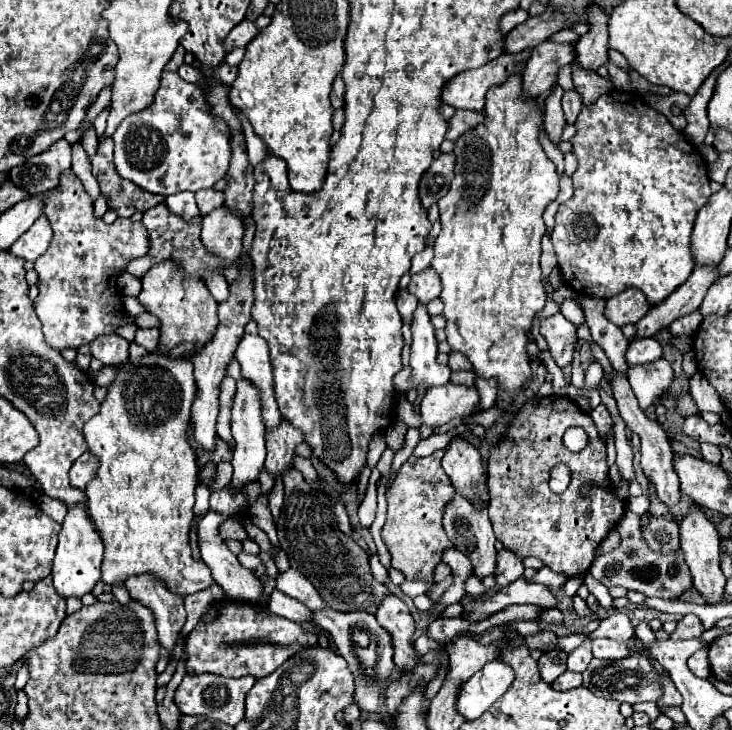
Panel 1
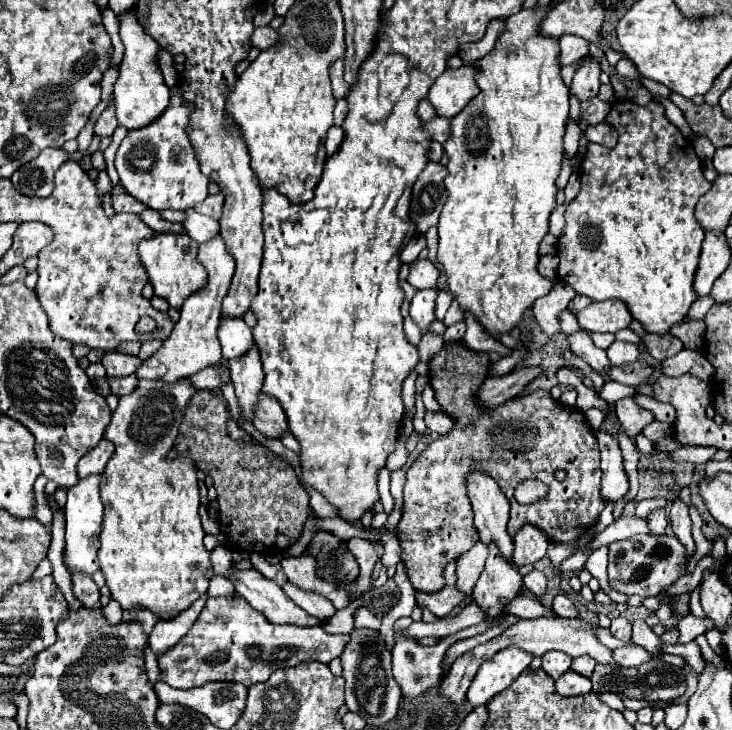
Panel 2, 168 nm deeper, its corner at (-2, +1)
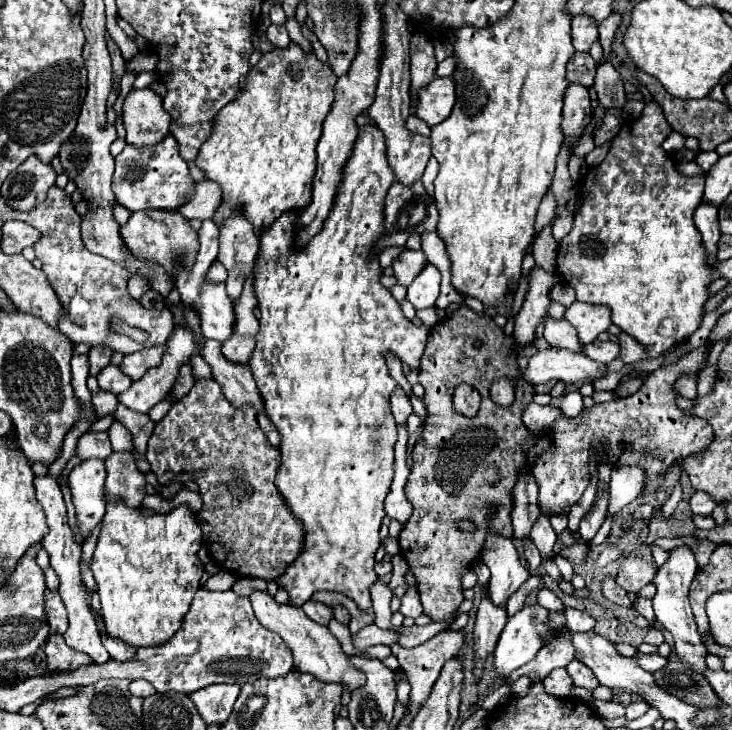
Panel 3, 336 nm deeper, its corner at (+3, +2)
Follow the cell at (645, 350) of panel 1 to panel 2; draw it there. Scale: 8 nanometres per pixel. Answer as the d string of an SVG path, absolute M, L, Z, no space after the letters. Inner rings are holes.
M615 340L609 348L607 348L607 358L613 364L625 364L625 362L635 362L639 358L639 346L637 344L629 344L629 342L619 342Z

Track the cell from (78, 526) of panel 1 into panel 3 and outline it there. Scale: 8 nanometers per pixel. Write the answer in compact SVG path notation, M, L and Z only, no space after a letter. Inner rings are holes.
M82 461L68 475L72 503L76 509L76 527L86 541L104 517L104 479L106 469L102 461Z

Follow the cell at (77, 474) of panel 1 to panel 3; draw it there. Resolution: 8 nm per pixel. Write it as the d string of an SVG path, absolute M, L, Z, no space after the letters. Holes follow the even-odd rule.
M102 431L102 433L84 433L78 439L76 455L82 461L92 459L92 457L106 461L110 453L112 453L112 447L110 447L110 439L108 439L108 433L106 431Z

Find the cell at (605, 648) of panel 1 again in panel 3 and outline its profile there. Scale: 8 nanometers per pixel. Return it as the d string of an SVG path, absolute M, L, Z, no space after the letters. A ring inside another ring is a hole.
M636 653L636 657L634 657L634 661L642 667L642 669L646 669L648 673L654 673L656 669L660 669L660 667L664 667L666 663L668 663L668 659L666 657L660 657L658 653L654 653L654 655L644 655L644 653Z

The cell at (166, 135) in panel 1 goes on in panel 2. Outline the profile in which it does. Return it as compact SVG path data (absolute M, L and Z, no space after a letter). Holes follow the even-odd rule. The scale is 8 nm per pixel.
M177 86L171 88L169 108L153 124L141 130L129 130L117 150L115 168L123 188L151 210L187 210L195 208L195 204L203 202L207 196L209 180L201 174L193 146L185 132L191 112L193 104L181 98L181 90Z

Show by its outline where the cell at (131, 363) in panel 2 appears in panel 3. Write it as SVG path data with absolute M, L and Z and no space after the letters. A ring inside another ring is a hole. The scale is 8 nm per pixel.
M108 365L100 371L98 375L98 383L100 383L100 389L104 391L112 391L114 395L120 395L124 389L128 389L132 385L132 379L128 379L122 369L118 365Z

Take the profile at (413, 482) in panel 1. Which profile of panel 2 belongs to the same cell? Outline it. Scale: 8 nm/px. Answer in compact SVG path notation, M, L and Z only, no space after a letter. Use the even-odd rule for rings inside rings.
M445 342L445 346L431 358L429 362L429 378L431 388L435 392L435 398L443 412L455 420L449 434L439 436L435 442L431 442L413 462L413 466L407 470L407 482L403 490L405 498L405 512L399 522L397 538L401 544L401 560L407 568L407 576L415 590L425 594L435 594L445 586L443 570L449 562L457 560L461 554L470 550L478 541L478 533L473 522L473 511L470 499L467 495L466 478L469 470L481 470L483 474L491 474L491 478L499 484L503 494L511 502L511 518L509 518L509 534L515 536L515 532L523 524L533 524L539 530L547 534L551 542L567 544L577 542L583 534L587 534L599 520L599 514L603 510L603 500L599 494L601 488L601 468L599 468L599 448L597 438L593 436L585 416L577 412L575 408L565 408L563 404L551 400L549 392L531 392L521 398L509 400L497 408L485 408L481 406L477 394L481 388L481 382L485 382L487 374L491 370L489 354L485 352L473 352L461 342ZM563 470L567 476L563 482L555 482L555 472ZM535 478L543 484L547 484L547 494L535 504L521 506L513 498L513 490L519 482Z

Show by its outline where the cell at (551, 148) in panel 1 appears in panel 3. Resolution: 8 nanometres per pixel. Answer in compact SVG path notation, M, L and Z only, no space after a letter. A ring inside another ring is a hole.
M548 223L534 239L534 245L532 245L532 251L534 251L534 259L536 259L536 265L546 269L546 271L554 271L556 269L556 249L558 249L558 243L552 235L552 225Z

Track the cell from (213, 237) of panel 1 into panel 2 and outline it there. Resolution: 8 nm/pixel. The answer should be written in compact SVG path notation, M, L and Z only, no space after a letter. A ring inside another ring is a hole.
M219 236L201 244L197 258L207 270L205 290L197 290L197 294L191 294L185 300L185 304L181 306L181 318L175 324L171 336L163 342L163 346L157 350L157 354L153 354L149 360L145 360L141 364L141 368L137 370L135 376L139 380L141 378L149 378L149 380L161 378L163 382L177 382L177 380L193 376L195 372L199 372L207 366L215 366L221 362L217 326L221 320L221 302L229 290L229 282L235 272L235 262L233 262L233 256L227 254L225 242Z

